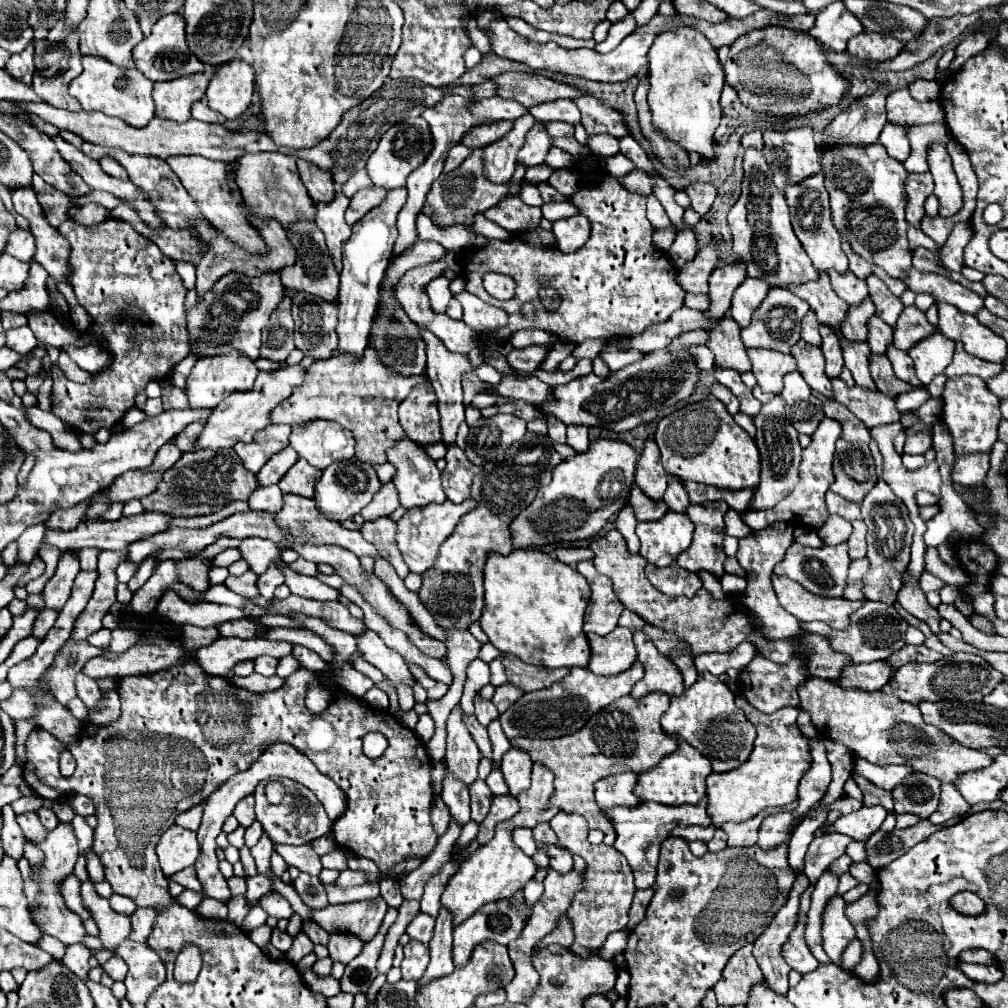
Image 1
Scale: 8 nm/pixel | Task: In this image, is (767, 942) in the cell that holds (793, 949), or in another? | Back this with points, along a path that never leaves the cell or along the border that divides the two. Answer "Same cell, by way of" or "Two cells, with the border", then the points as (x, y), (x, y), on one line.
Two cells, with the border (791, 970), (786, 960), (782, 957), (782, 947), (797, 923), (800, 897), (811, 886)

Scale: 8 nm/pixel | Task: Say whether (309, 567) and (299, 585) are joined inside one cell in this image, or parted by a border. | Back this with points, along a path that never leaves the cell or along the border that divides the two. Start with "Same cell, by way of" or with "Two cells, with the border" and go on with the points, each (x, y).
Two cells, with the border (288, 565), (289, 568), (293, 569), (296, 573), (301, 573), (305, 576), (316, 576)

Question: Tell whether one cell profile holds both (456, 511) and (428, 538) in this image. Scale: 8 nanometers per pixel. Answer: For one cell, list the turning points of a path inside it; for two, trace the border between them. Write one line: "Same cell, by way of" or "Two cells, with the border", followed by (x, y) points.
Same cell, by way of (441, 529)

